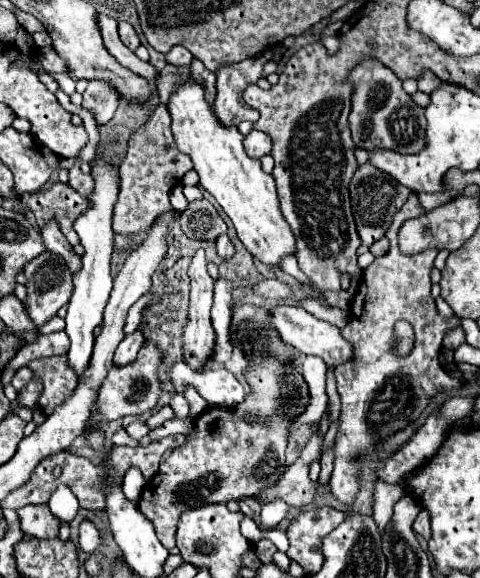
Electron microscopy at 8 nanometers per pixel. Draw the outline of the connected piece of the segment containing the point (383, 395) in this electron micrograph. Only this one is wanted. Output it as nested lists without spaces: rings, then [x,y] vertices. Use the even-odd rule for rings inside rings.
[[[411,194],[387,228],[385,236],[391,242],[389,252],[381,258],[375,258],[363,270],[363,278],[351,306],[351,320],[341,330],[343,338],[353,344],[353,358],[335,368],[337,390],[341,396],[341,426],[337,432],[331,490],[345,504],[351,504],[359,490],[355,458],[367,450],[373,450],[375,442],[381,438],[417,420],[429,398],[439,388],[451,390],[461,386],[461,380],[451,378],[437,360],[445,332],[459,326],[455,318],[443,320],[437,312],[435,300],[431,298],[429,272],[433,268],[437,250],[423,250],[415,256],[403,256],[397,248],[399,226],[405,222],[405,218],[417,218],[421,214],[425,214],[425,210],[419,206],[417,196]],[[397,320],[407,320],[415,330],[415,348],[405,358],[399,358],[391,352],[393,324]]]

